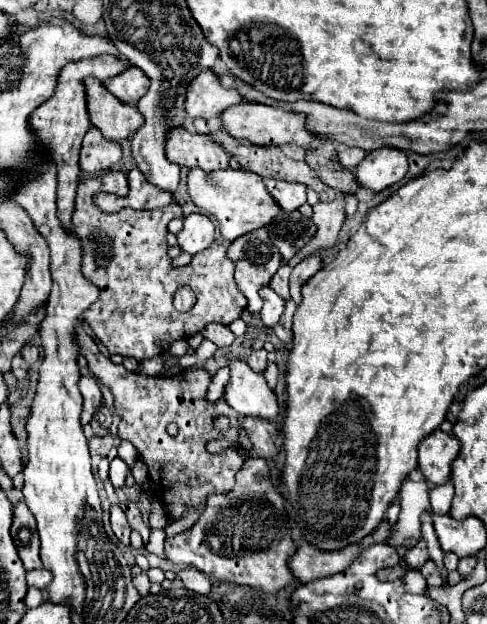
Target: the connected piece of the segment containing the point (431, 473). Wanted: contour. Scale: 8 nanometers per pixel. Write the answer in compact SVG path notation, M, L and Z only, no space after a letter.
M435 430L419 444L419 470L433 484L445 484L451 478L451 464L459 454L459 440Z

